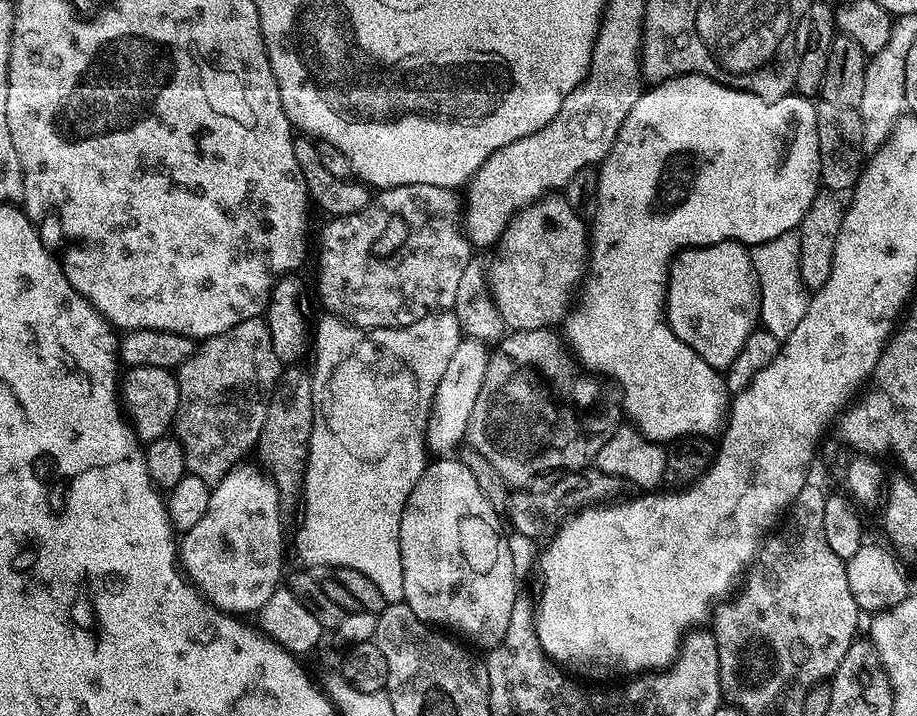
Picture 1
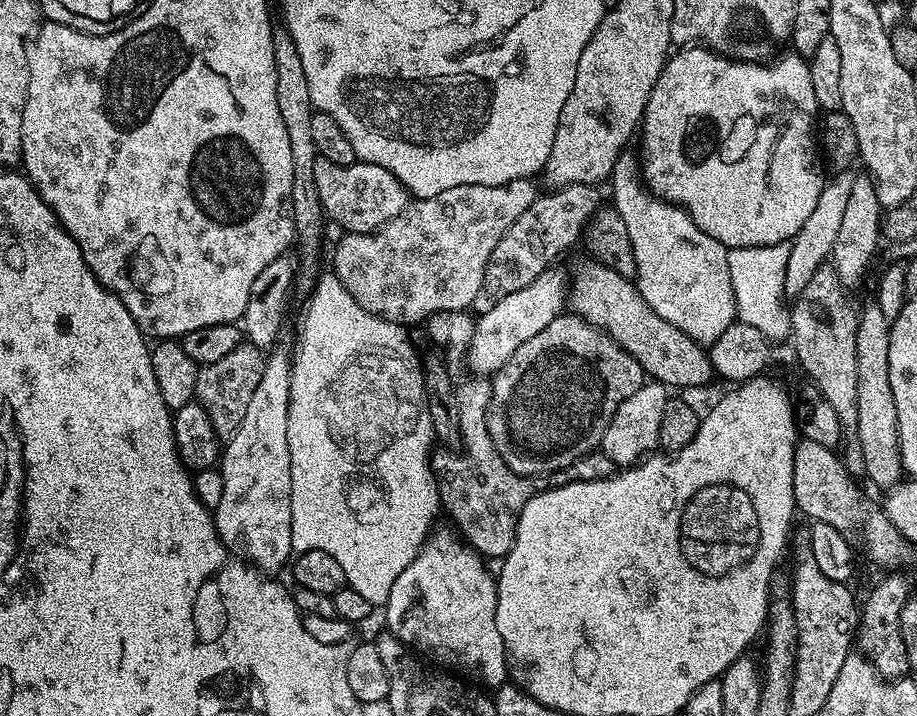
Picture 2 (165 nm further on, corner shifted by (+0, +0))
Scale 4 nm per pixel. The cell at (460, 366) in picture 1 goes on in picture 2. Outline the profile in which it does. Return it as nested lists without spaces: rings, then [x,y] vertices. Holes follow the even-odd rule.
[[[554,270],[543,272],[530,284],[497,302],[490,310],[481,313],[472,330],[472,341],[466,349],[468,364],[476,374],[495,374],[501,366],[534,334],[542,334],[546,326],[562,311],[562,300],[566,298],[566,282]]]

